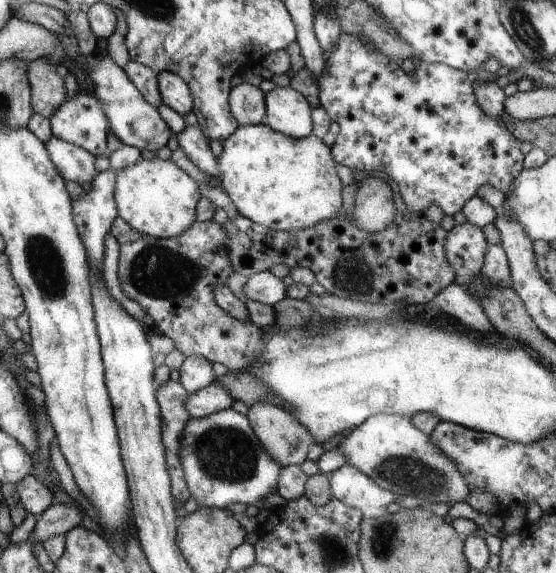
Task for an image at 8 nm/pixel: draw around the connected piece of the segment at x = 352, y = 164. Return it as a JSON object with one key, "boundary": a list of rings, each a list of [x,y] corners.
{"boundary":[[[344,31],[341,32],[335,47],[332,47],[329,53],[323,52],[323,56],[325,58],[325,67],[324,70],[321,70],[320,76],[317,76],[319,101],[320,106],[326,109],[330,118],[340,126],[339,134],[336,135],[335,143],[332,145],[332,154],[336,162],[348,166],[351,170],[364,170],[364,172],[371,174],[378,174],[378,171],[380,171],[380,174],[387,174],[391,178],[391,185],[401,194],[408,210],[417,215],[424,215],[426,208],[436,204],[436,206],[442,208],[446,216],[453,216],[456,212],[460,212],[464,204],[485,185],[493,186],[505,195],[513,191],[514,179],[524,169],[523,160],[525,155],[520,151],[522,142],[513,136],[500,117],[488,116],[484,109],[481,109],[474,96],[474,76],[471,73],[452,68],[444,63],[431,63],[417,59],[415,59],[414,72],[409,73],[404,71],[398,63],[392,62],[388,57],[385,57],[380,51],[366,46],[358,35],[354,36]]]}

